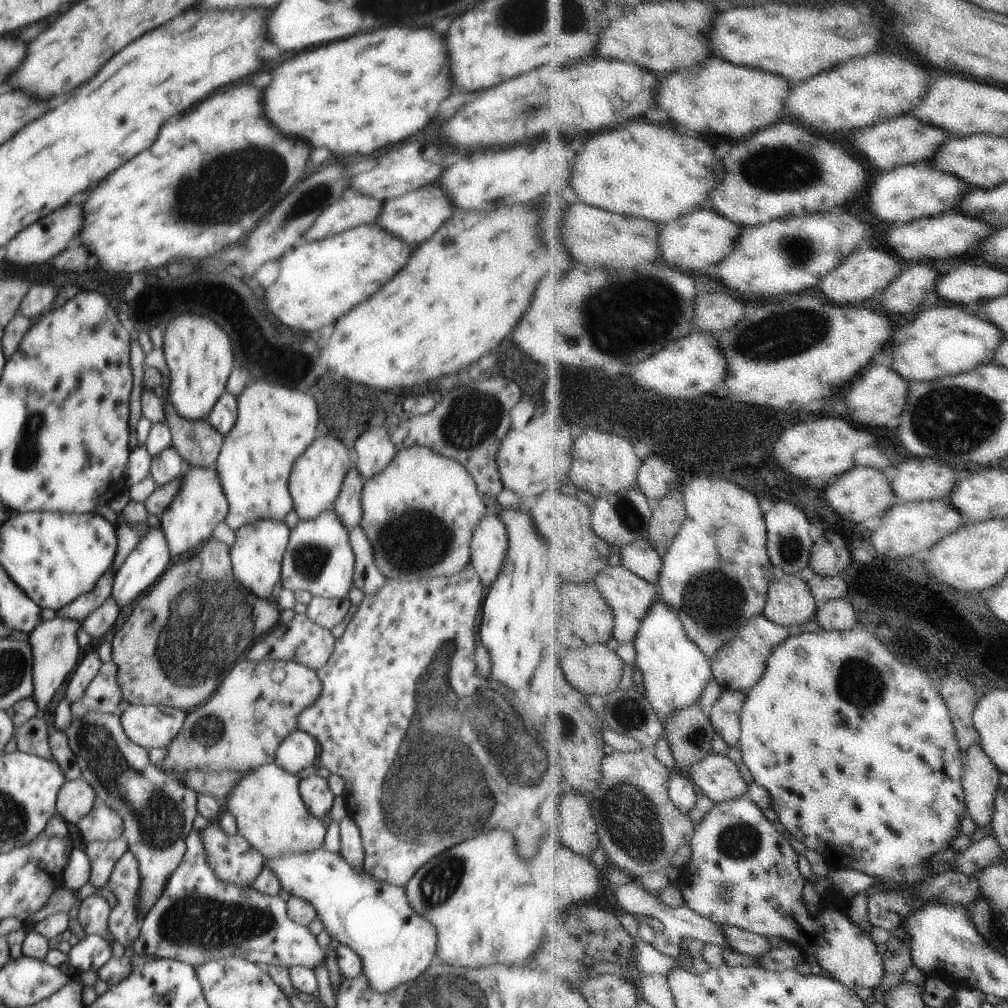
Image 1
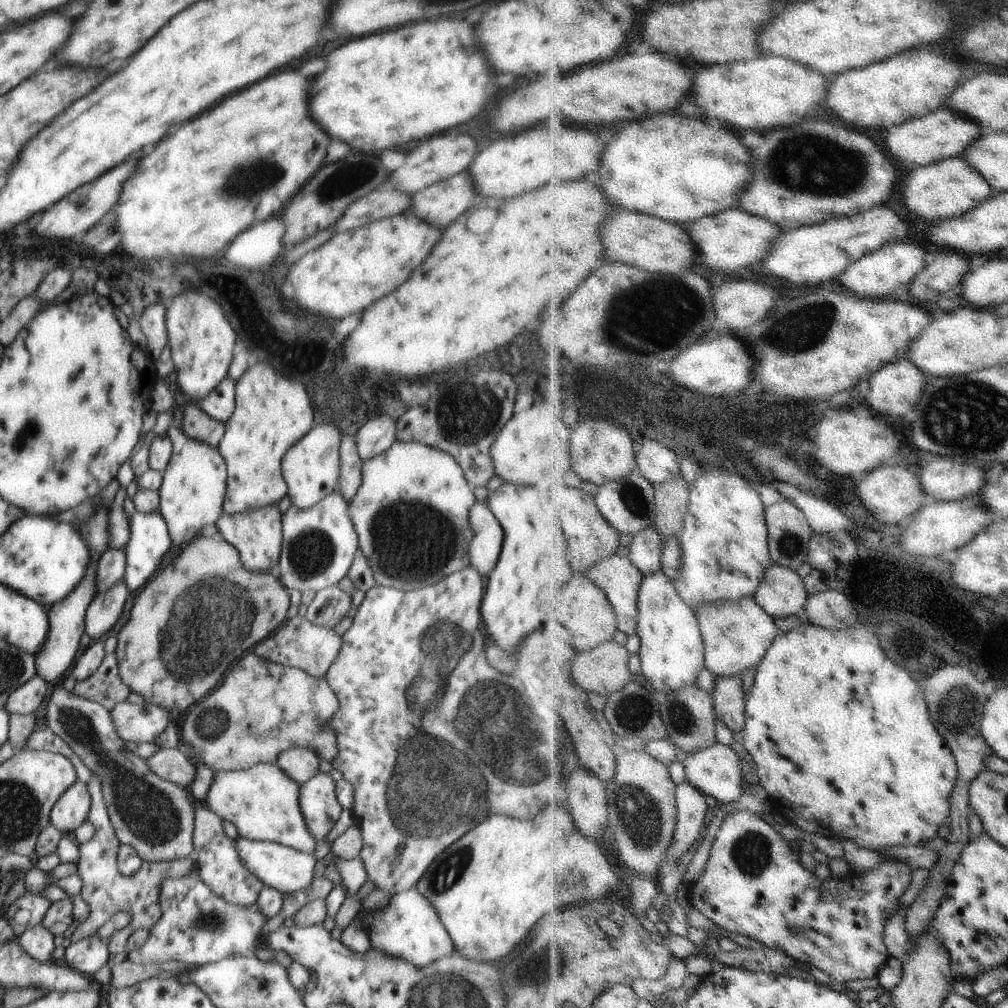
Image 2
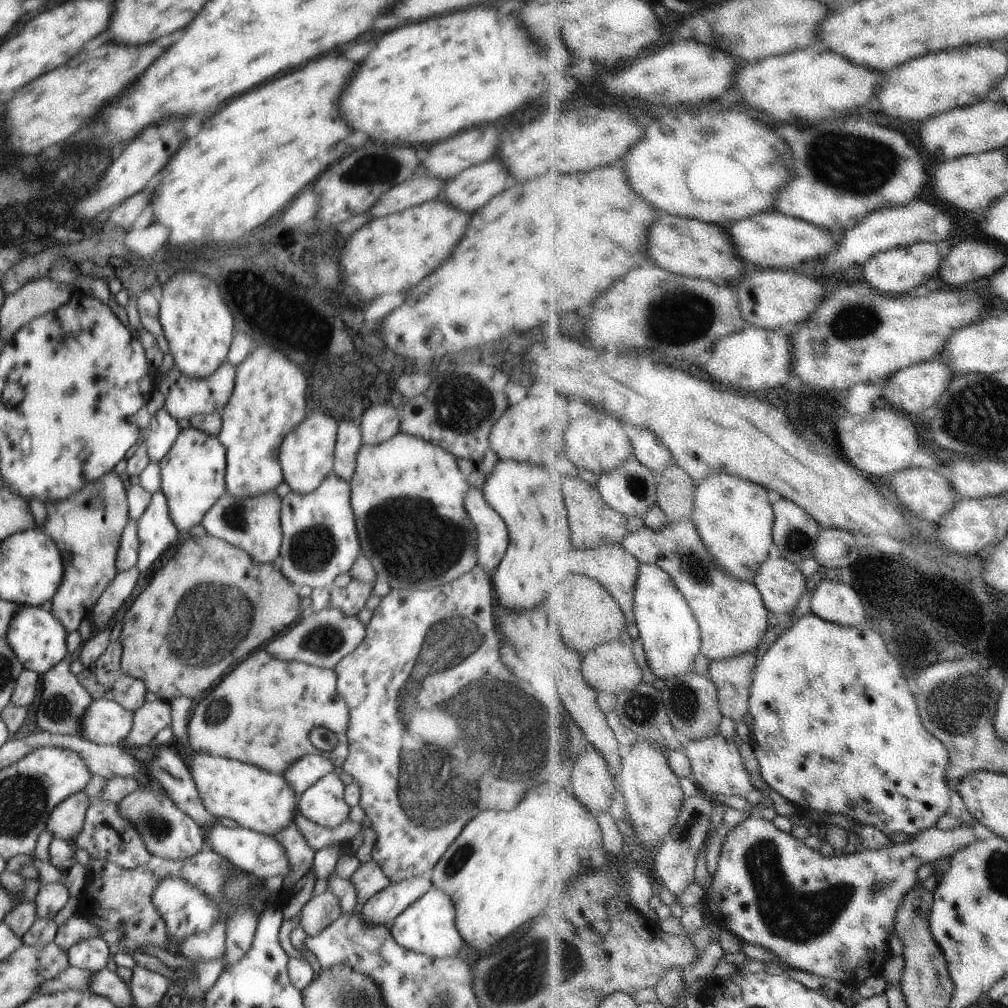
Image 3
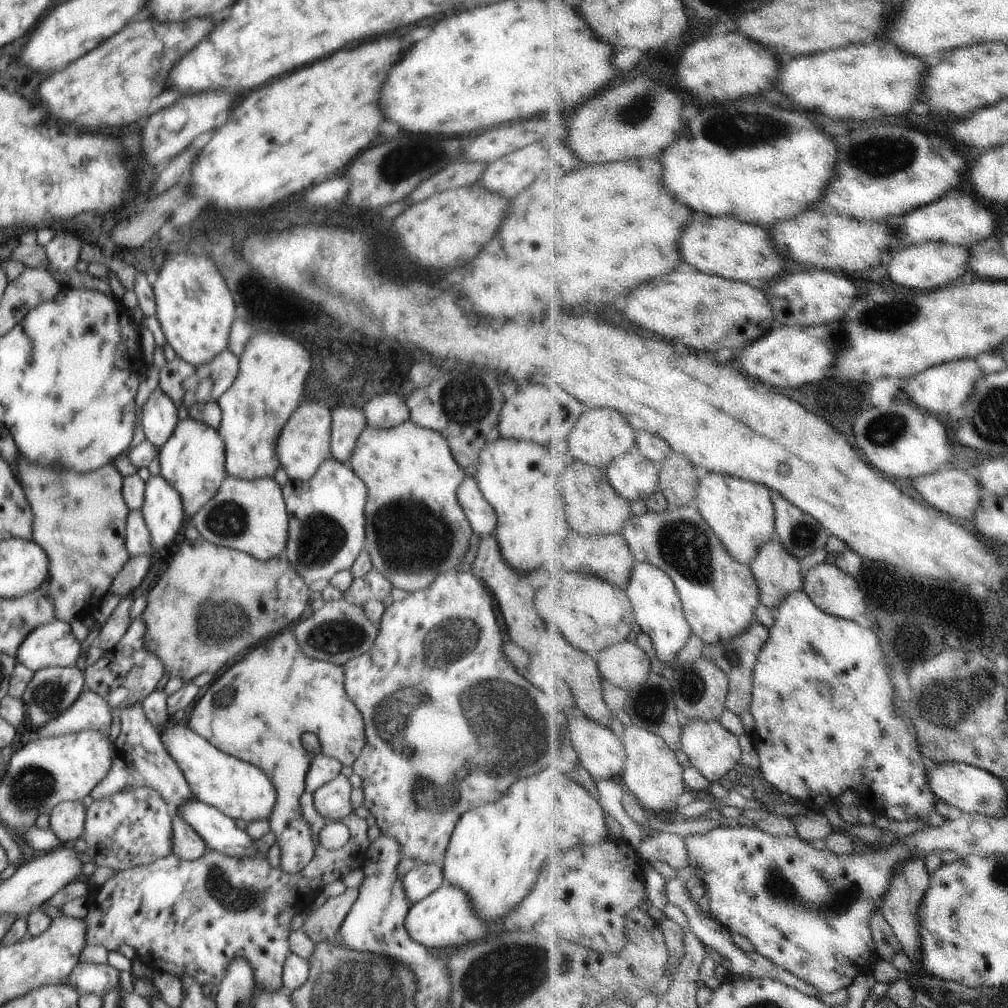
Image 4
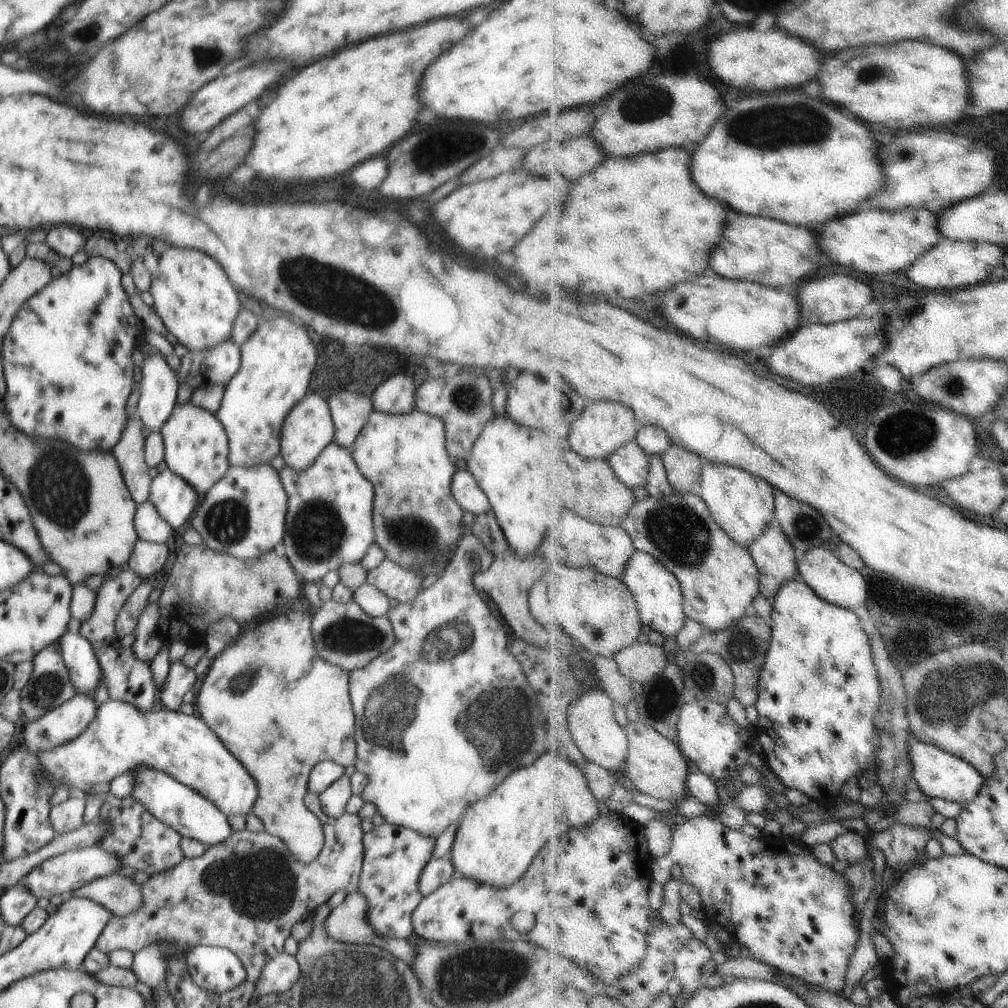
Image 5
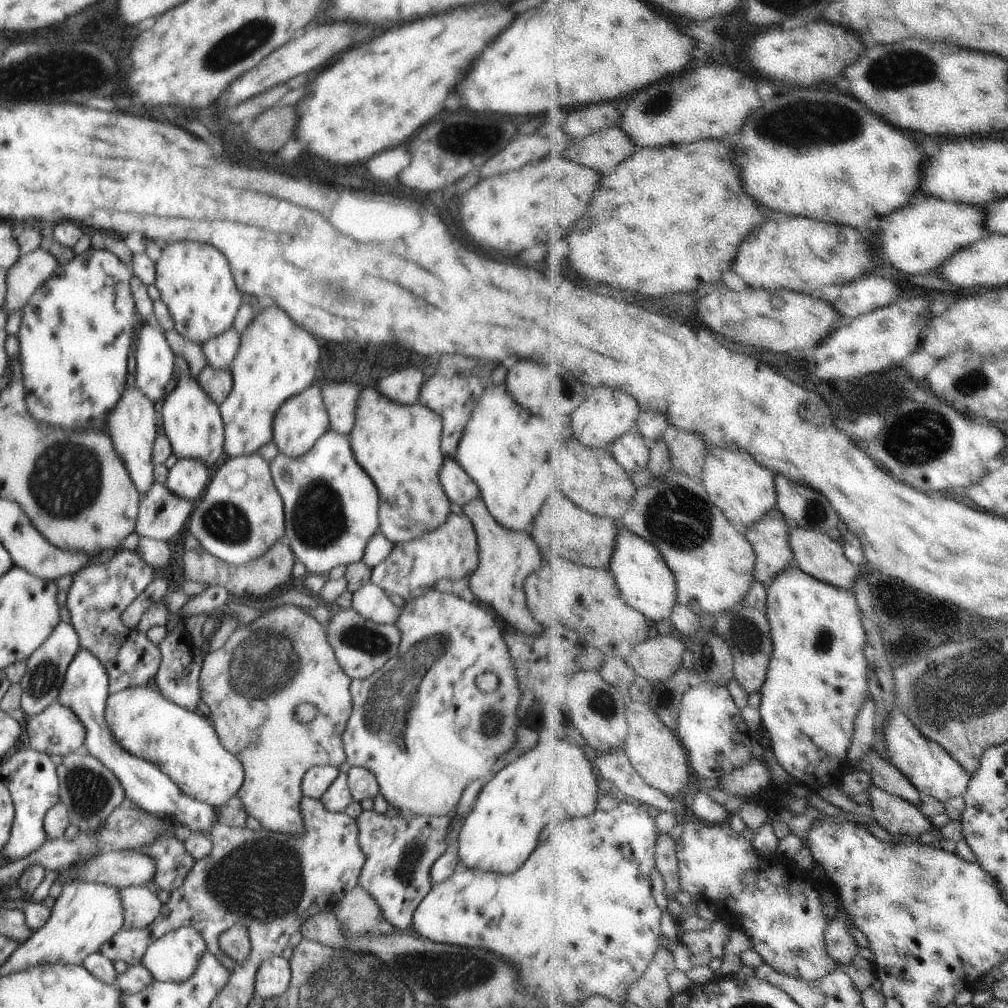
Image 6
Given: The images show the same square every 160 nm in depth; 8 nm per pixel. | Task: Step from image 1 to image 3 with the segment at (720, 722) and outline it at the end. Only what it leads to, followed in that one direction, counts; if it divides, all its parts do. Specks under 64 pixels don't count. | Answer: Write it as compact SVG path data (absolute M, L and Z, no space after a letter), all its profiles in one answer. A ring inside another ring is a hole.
M756 652L711 664L710 676L719 687L723 714L738 724L751 712L751 689L759 664Z

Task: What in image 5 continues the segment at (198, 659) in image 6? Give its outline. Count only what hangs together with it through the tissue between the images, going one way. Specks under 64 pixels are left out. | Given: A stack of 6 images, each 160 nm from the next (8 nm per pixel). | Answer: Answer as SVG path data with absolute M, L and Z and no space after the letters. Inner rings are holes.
M182 659L172 662L164 686L158 693L159 703L167 710L178 711L184 696L193 690L196 681L195 671L188 668Z

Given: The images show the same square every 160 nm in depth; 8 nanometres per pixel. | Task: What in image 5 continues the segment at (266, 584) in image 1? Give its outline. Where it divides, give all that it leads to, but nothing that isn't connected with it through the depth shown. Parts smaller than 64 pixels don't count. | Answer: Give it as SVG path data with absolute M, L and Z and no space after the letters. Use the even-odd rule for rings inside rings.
M270 463L260 466L230 467L226 475L208 490L191 517L193 527L204 540L204 544L216 552L224 552L234 558L254 558L274 551L274 546L283 542L286 536L287 495L282 487L279 472Z

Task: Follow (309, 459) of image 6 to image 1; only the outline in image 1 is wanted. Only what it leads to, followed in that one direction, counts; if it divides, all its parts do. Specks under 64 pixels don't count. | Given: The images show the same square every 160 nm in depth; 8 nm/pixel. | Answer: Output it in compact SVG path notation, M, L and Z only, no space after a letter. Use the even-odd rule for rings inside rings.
M326 509L312 520L299 520L290 529L289 543L284 553L281 570L283 588L292 592L307 590L314 597L343 599L353 586L355 572L354 547L348 529L333 509Z

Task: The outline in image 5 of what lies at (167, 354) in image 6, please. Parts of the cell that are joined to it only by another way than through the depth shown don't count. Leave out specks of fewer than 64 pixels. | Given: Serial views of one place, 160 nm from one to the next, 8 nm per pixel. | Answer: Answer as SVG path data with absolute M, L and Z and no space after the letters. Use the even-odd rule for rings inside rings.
M155 349L144 360L140 400L136 406L137 417L142 420L144 428L150 428L152 433L161 432L162 426L177 405L178 390L176 373L168 366L164 356Z

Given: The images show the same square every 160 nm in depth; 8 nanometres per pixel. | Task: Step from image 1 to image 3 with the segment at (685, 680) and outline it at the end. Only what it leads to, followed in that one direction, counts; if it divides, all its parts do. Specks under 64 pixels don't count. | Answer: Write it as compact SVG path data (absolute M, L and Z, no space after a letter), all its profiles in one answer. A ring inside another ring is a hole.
M643 564L640 572L639 585L636 590L636 617L641 638L645 643L649 664L660 678L680 678L694 672L696 662L703 653L703 628L700 620L696 618L695 611L688 603L686 595L680 591L675 579L663 568L656 564Z

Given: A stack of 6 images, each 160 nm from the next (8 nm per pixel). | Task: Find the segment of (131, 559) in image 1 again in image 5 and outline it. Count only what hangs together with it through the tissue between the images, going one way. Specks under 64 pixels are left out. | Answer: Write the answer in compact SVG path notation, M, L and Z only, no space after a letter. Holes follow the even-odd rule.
M169 469L152 480L148 498L156 506L158 516L175 531L183 531L189 526L201 499L192 486Z

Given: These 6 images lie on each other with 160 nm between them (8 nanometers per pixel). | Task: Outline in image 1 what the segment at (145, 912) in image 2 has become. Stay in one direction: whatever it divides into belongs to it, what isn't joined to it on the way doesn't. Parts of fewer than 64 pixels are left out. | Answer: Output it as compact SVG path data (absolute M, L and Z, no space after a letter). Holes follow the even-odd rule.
M122 839L87 842L84 851L90 859L90 884L97 890L108 884L116 861L126 850L127 844ZM97 893L86 897L79 906L77 919L87 935L103 936L109 929L108 902Z

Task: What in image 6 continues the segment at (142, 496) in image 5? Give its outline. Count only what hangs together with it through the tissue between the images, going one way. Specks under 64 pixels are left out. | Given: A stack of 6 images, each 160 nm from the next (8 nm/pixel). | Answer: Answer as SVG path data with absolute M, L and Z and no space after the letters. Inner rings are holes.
M136 384L132 387L126 386L119 402L107 416L106 431L111 436L113 447L122 457L130 478L141 496L146 494L154 484L154 476L152 475L154 465L151 461L155 438L157 437L157 413L154 412L156 410L154 404L155 402L148 398Z

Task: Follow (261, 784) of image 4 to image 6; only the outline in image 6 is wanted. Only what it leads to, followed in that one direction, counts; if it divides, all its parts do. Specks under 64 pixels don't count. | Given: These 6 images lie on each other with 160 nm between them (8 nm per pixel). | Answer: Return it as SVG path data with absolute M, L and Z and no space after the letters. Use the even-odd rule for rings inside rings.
M154 683L110 693L104 720L124 752L155 763L190 798L220 808L240 792L244 768L235 755L224 749L210 720L170 702Z

